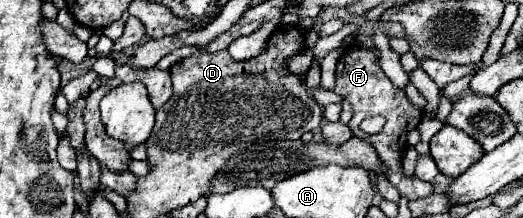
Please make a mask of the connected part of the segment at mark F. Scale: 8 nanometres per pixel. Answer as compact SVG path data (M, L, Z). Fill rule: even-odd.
M352 43L350 49L344 49L342 57L338 59L336 65L336 85L334 85L334 93L338 93L342 99L348 99L352 103L354 115L348 123L348 127L352 129L352 133L356 137L362 137L366 141L372 141L376 153L380 155L382 161L388 161L388 179L390 183L404 195L408 197L408 201L416 201L416 199L426 199L430 195L434 195L434 187L432 183L424 183L420 179L414 177L406 177L402 173L402 155L406 151L406 135L418 127L418 123L422 121L422 109L416 107L408 95L404 93L404 89L398 89L392 85L392 81L384 75L384 71L378 65L378 57L374 55L372 49L362 47L360 43ZM372 115L382 115L386 117L386 125L380 133L376 135L368 135L360 129L360 123L366 117Z

